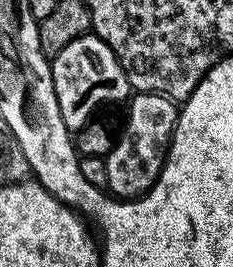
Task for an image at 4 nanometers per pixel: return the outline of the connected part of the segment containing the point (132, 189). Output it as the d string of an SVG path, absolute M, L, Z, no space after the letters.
M135 92L129 98L126 126L117 134L112 151L106 156L108 190L115 198L142 197L154 186L166 162L166 156L176 131L179 106L162 93Z

